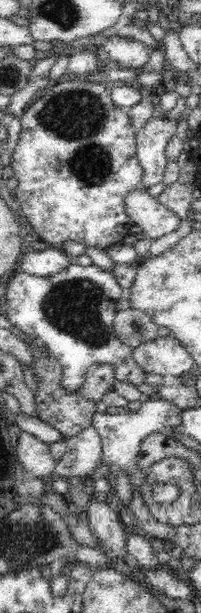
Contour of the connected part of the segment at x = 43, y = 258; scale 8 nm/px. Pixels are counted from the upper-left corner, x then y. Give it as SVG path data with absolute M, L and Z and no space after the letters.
M47 246L42 251L32 251L20 259L18 269L34 276L46 277L67 268L73 262L72 256L61 247Z

